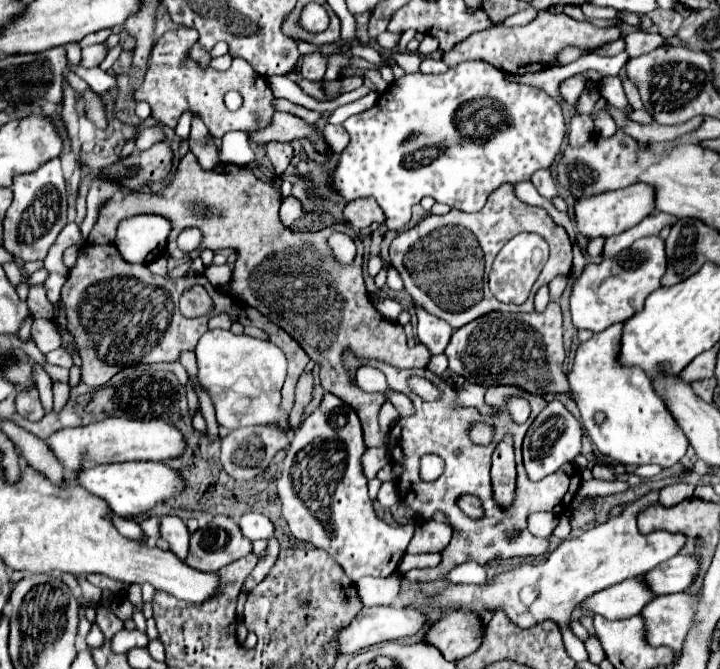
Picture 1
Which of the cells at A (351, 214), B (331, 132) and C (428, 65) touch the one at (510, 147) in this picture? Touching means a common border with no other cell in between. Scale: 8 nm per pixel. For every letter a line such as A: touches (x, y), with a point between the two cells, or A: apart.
A: touches (376, 203)
B: touches (348, 137)
C: touches (433, 73)

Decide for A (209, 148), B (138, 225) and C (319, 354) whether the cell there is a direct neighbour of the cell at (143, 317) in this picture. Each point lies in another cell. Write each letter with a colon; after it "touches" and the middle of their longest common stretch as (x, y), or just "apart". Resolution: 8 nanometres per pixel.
A: apart
B: touches (123, 257)
C: touches (99, 244)

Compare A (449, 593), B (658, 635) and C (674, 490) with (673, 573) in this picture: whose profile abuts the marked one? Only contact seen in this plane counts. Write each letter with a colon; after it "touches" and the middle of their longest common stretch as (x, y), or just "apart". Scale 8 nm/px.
A: touches (660, 564)
B: touches (673, 593)
C: apart

